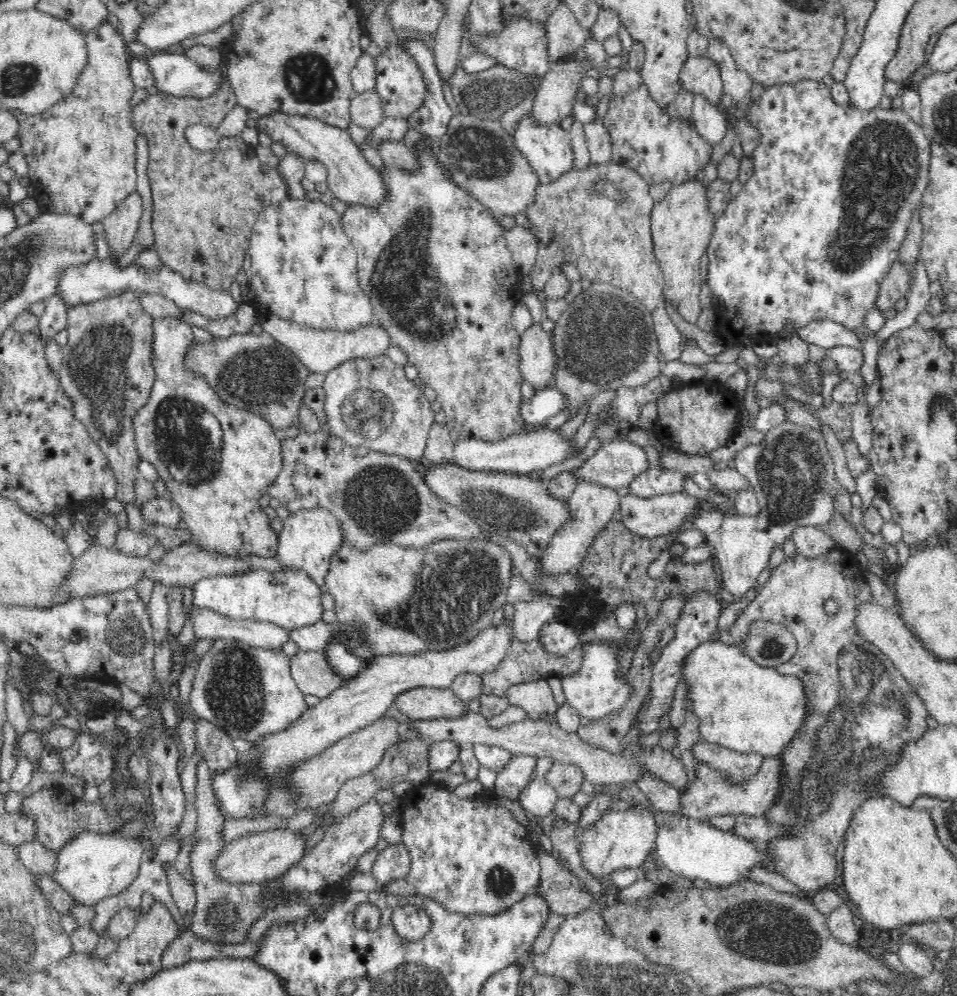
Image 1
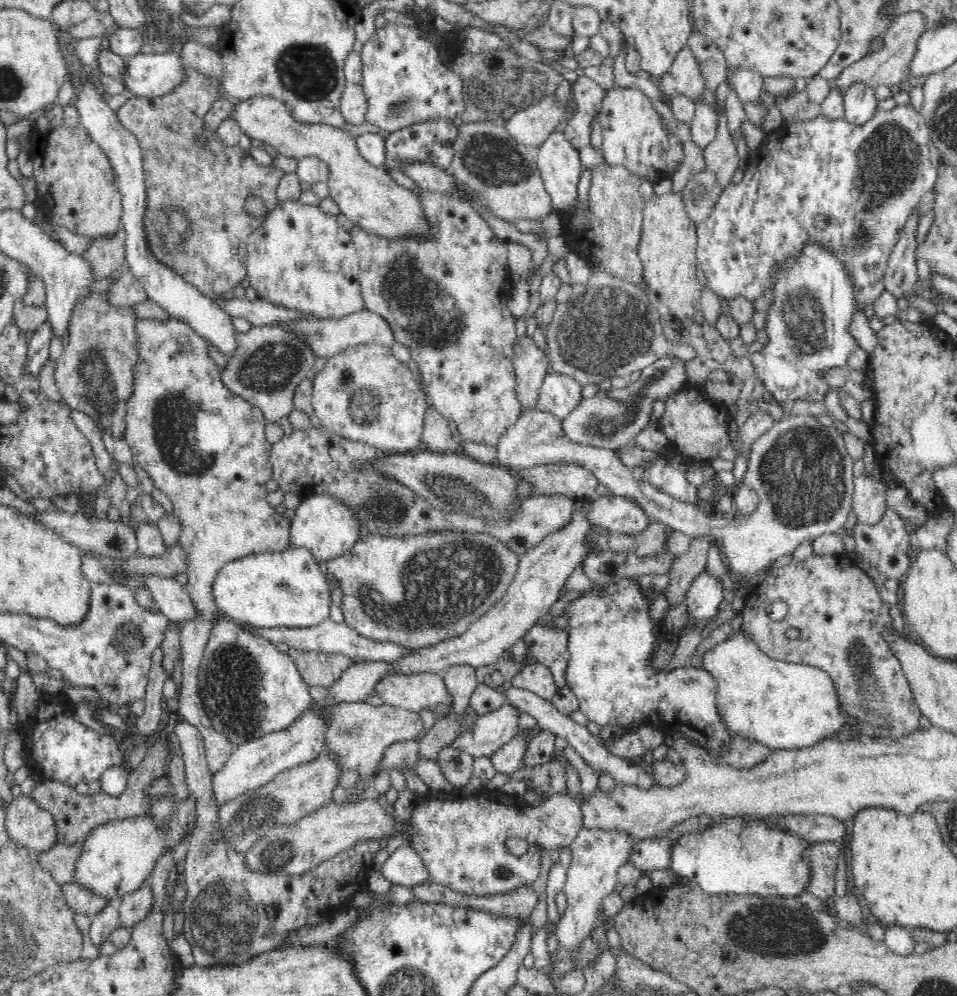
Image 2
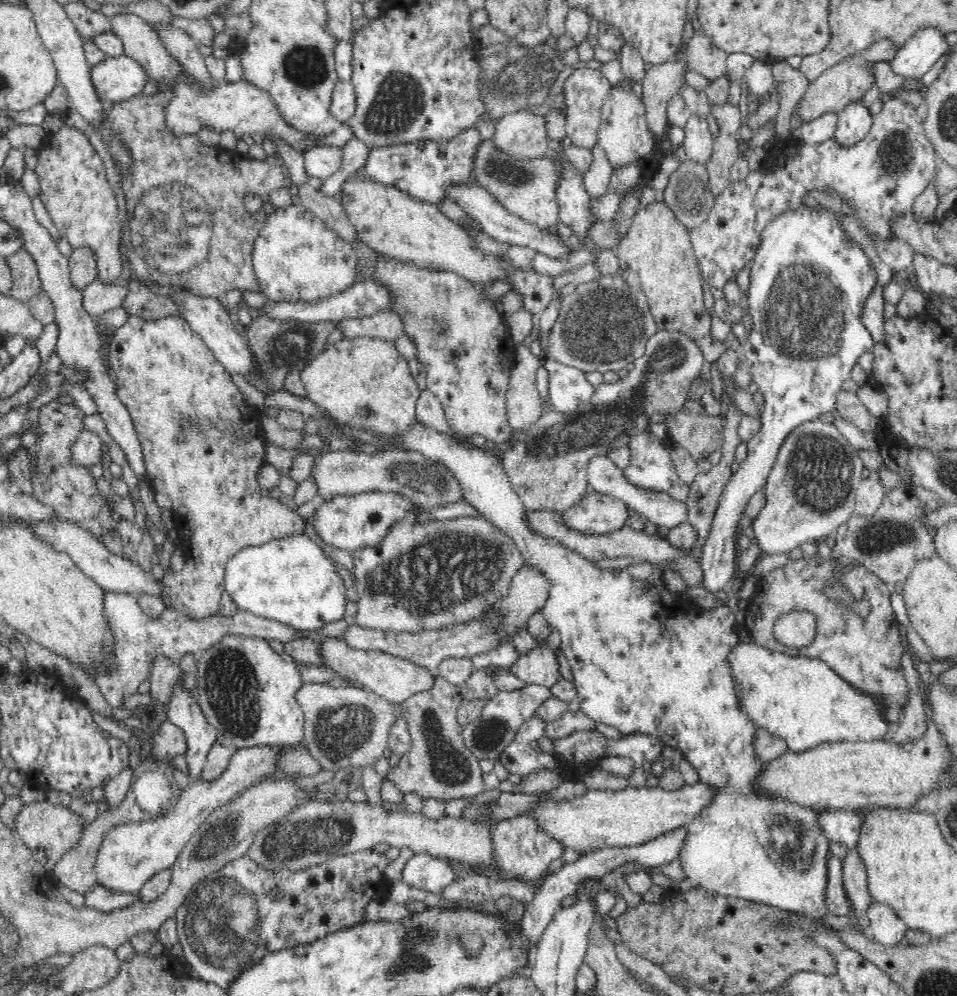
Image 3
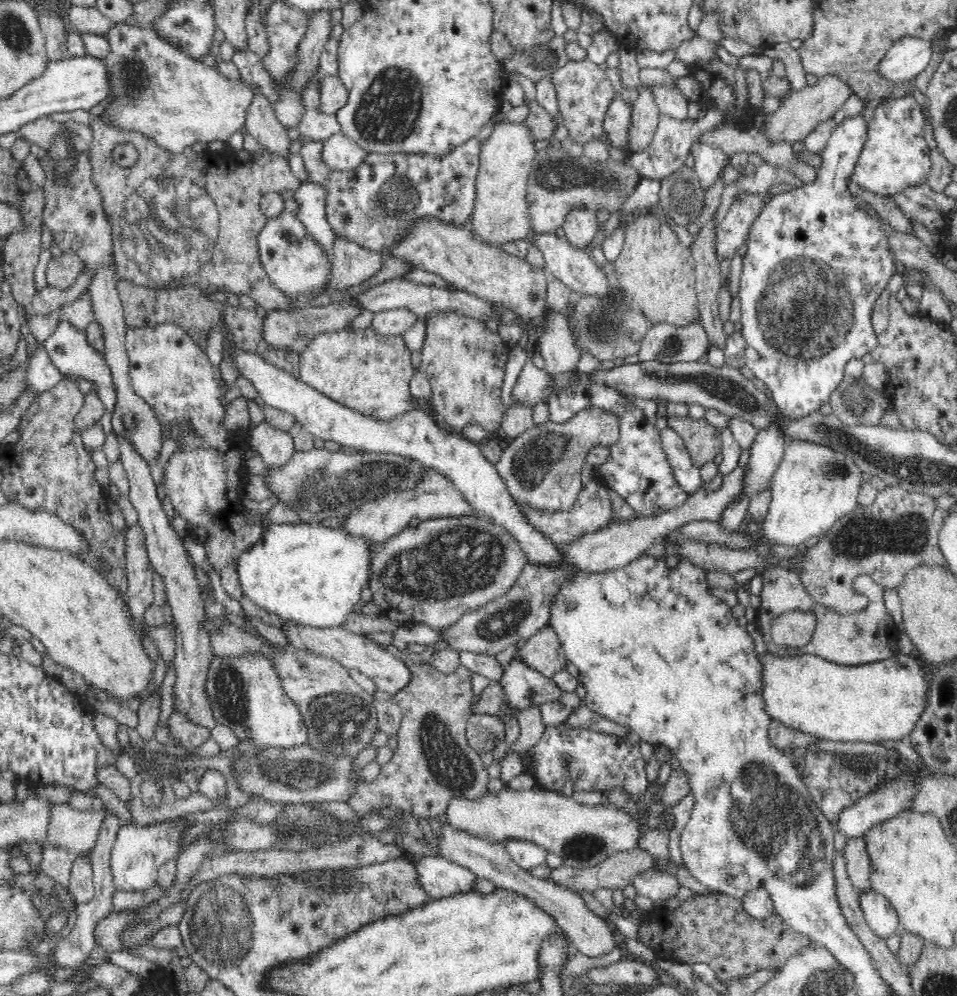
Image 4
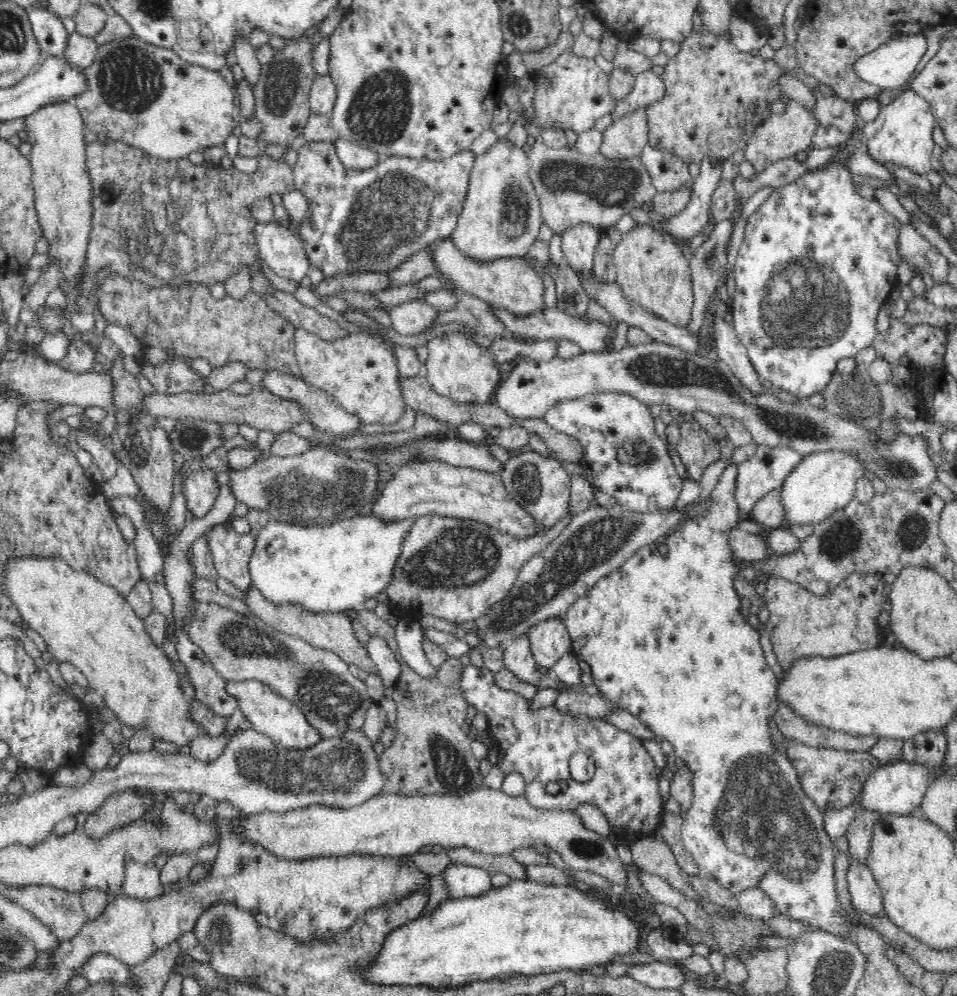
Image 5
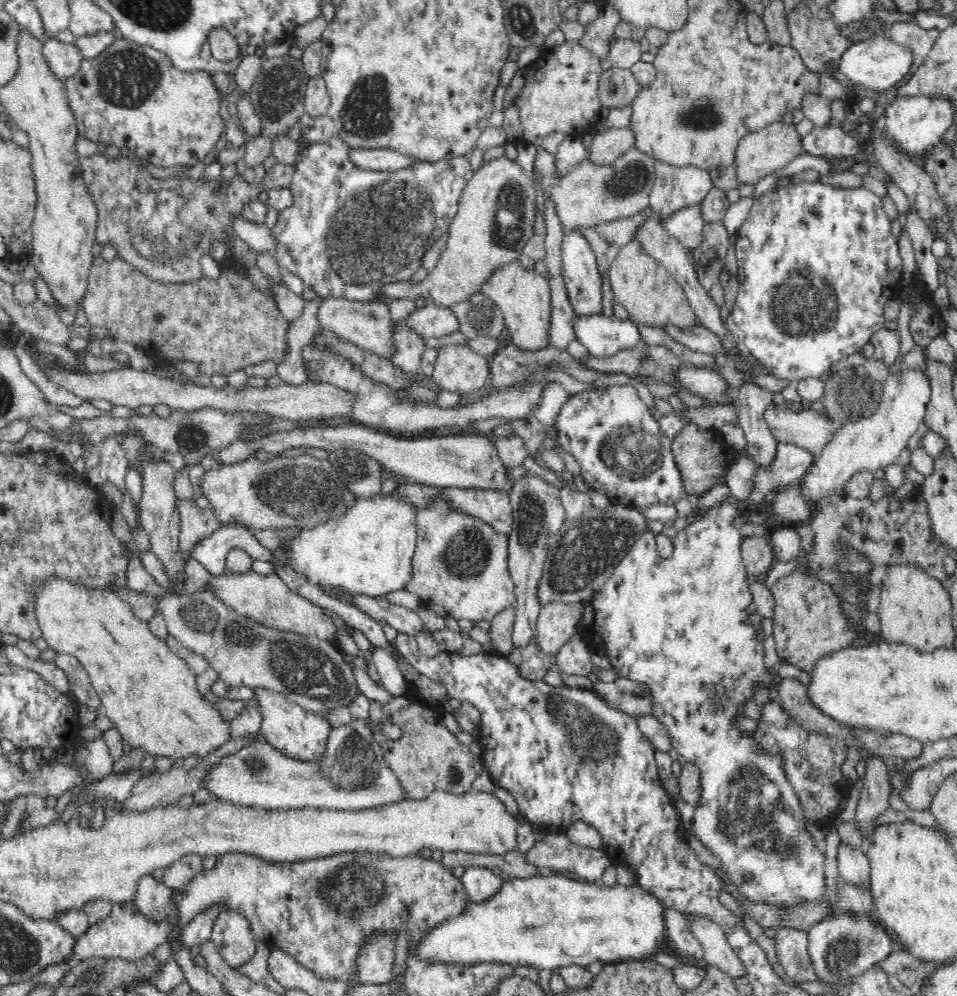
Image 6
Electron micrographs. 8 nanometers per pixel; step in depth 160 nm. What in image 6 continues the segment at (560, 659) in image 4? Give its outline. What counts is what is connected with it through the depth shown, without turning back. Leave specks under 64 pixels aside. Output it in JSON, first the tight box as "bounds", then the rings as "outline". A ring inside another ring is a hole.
{"bounds":[534,602,582,658],"outline":[[[551,602],[538,615],[534,642],[546,656],[554,658],[557,652],[578,632],[582,618],[580,603]]]}

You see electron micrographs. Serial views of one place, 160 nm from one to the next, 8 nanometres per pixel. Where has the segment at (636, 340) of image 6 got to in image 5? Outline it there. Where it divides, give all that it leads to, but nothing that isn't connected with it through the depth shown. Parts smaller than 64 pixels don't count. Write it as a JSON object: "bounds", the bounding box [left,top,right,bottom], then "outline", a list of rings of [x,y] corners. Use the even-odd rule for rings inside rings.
{"bounds":[491,307,615,353],"outline":[[[491,307],[493,316],[505,327],[507,336],[523,338],[528,341],[544,341],[544,340],[558,340],[567,339],[578,346],[584,353],[598,353],[604,352],[608,346],[612,345],[612,338],[614,338],[615,330],[610,330],[606,324],[599,324],[598,322],[588,322],[586,318],[575,318],[565,314],[564,311],[557,309],[544,308],[535,314],[518,317],[508,309]]]}

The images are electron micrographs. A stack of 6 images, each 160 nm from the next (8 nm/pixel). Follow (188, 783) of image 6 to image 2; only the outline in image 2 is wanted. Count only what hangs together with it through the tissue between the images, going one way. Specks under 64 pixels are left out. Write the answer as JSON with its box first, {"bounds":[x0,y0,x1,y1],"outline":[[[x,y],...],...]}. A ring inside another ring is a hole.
{"bounds":[4,797,56,852],"outline":[[[14,797],[7,806],[4,826],[14,842],[30,851],[44,852],[56,845],[54,818],[30,797]]]}

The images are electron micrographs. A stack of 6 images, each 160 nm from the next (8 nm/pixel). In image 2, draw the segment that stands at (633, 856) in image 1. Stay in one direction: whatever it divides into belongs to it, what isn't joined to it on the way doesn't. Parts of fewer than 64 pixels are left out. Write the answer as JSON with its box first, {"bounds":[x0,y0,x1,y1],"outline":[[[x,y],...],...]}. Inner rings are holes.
{"bounds":[547,826,636,980],"outline":[[[583,826],[576,838],[568,845],[572,853],[570,867],[567,868],[566,884],[563,892],[566,895],[567,906],[564,910],[564,916],[557,922],[555,928],[555,938],[561,942],[563,950],[557,963],[550,964],[547,973],[553,980],[554,975],[566,975],[573,971],[572,951],[580,946],[580,942],[594,930],[598,925],[596,912],[602,899],[614,891],[614,886],[618,881],[618,870],[625,864],[630,863],[632,851],[635,849],[636,838],[620,832],[619,830],[604,830],[603,828],[588,828]]]}

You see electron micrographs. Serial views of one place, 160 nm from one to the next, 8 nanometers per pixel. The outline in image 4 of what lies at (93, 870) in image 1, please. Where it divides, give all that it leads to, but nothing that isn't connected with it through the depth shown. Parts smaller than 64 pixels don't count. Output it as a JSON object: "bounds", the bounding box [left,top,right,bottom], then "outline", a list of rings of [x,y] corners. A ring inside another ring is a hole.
{"bounds":[110,817,192,893],"outline":[[[181,817],[179,820],[166,820],[156,825],[124,824],[120,826],[110,854],[111,872],[117,890],[143,893],[155,887],[158,868],[166,861],[176,858],[186,844],[185,832],[192,826],[189,822],[188,819]]]}

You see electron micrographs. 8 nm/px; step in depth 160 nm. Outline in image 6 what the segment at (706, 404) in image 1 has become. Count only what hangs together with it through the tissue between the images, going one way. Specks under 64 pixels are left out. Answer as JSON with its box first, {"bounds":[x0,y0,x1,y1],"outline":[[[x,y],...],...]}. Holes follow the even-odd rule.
{"bounds":[671,421,733,501],"outline":[[[687,421],[685,427],[671,440],[671,451],[685,486],[685,498],[691,501],[692,494],[706,492],[712,484],[716,484],[720,472],[727,470],[733,461],[730,445],[717,431]]]}

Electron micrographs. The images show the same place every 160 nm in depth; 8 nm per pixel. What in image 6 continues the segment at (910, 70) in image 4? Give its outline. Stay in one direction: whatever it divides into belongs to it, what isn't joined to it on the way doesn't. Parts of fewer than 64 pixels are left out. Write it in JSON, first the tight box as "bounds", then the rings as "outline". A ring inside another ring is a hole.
{"bounds":[839,36,914,92],"outline":[[[882,36],[854,43],[840,60],[839,71],[857,85],[868,86],[880,92],[896,86],[909,74],[914,62],[914,53],[892,39]]]}

